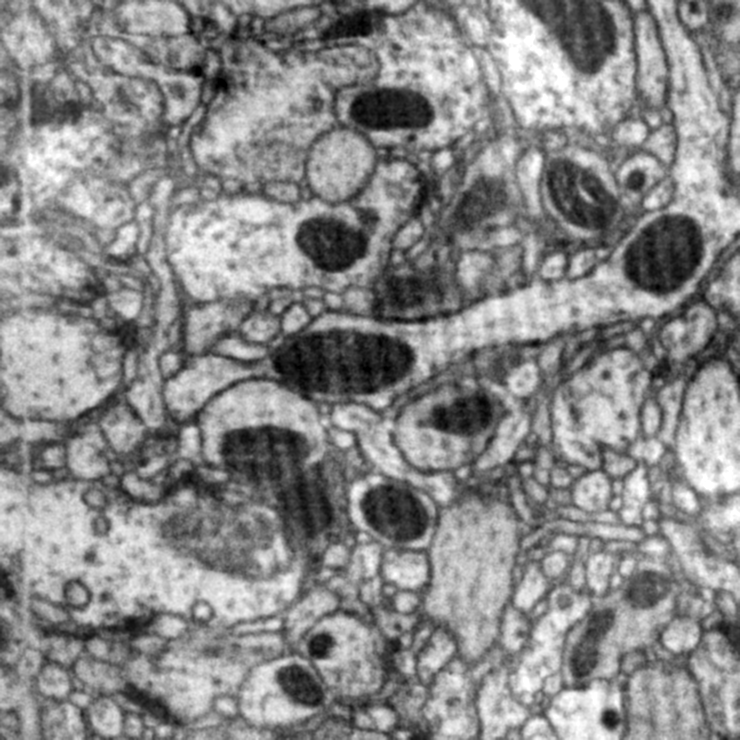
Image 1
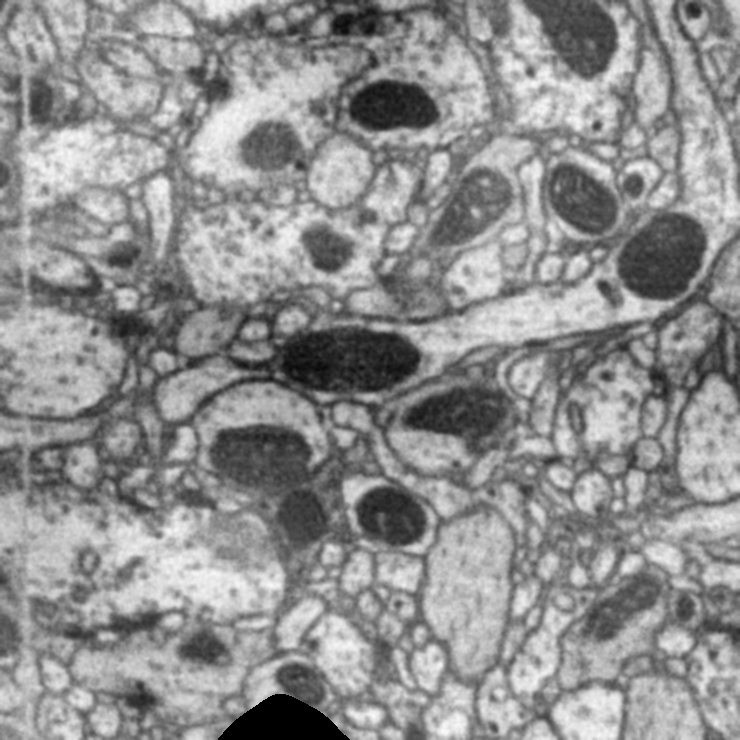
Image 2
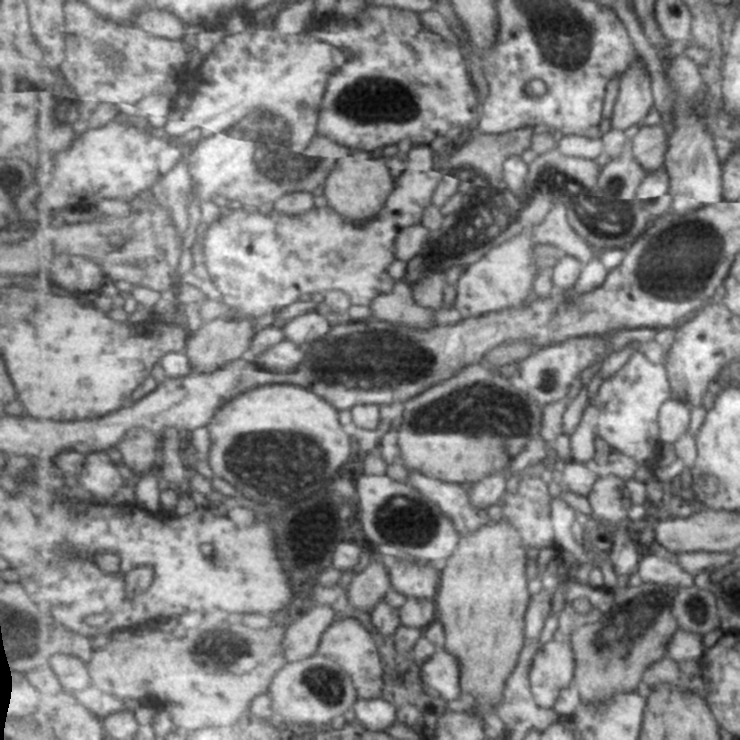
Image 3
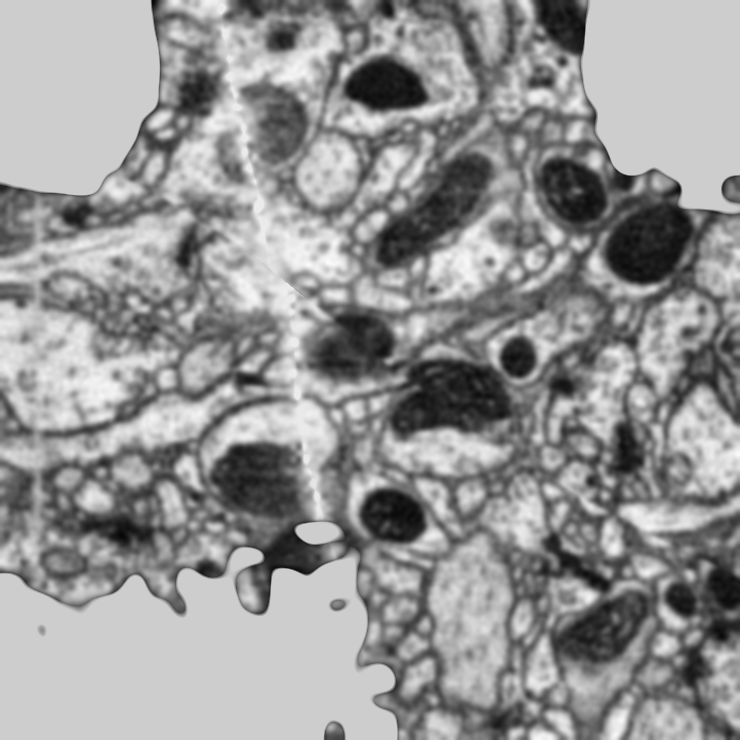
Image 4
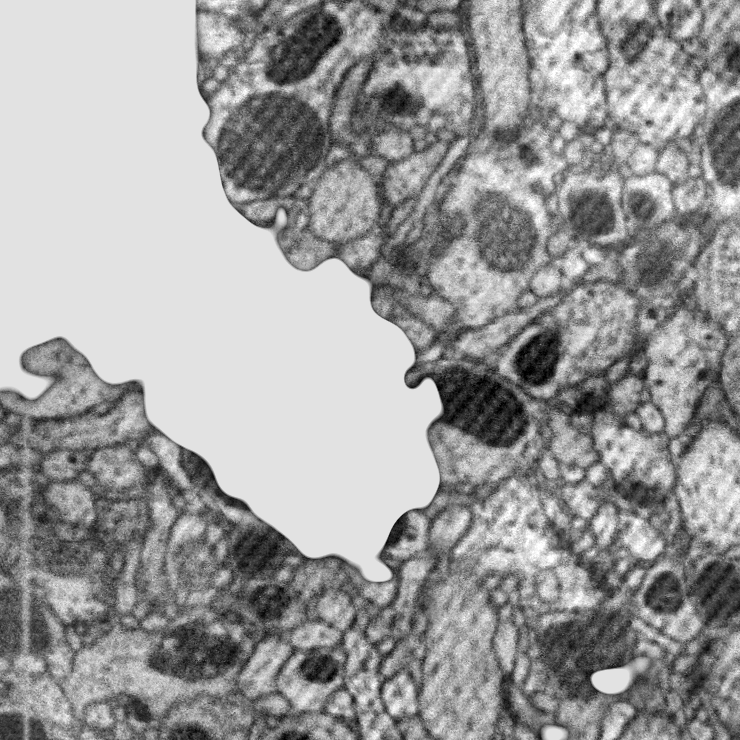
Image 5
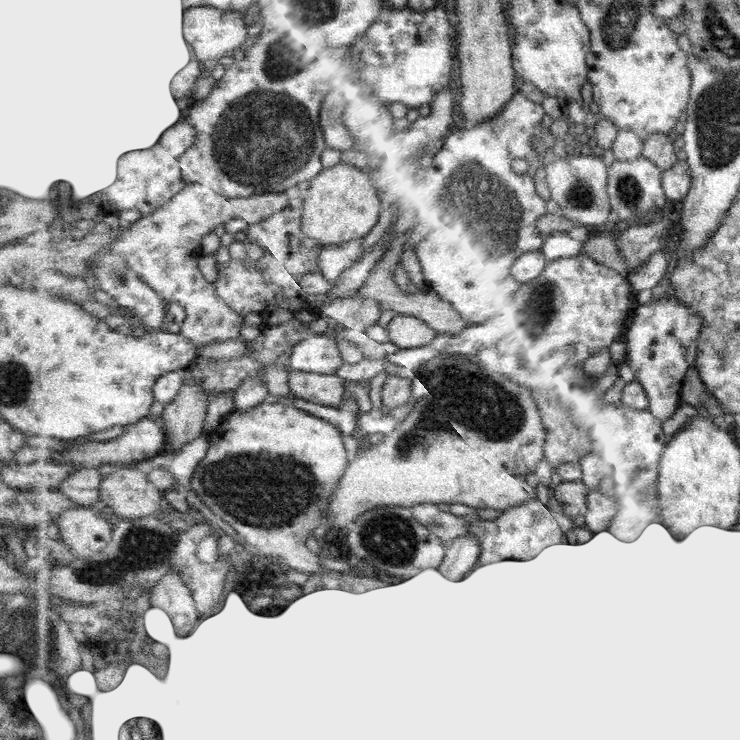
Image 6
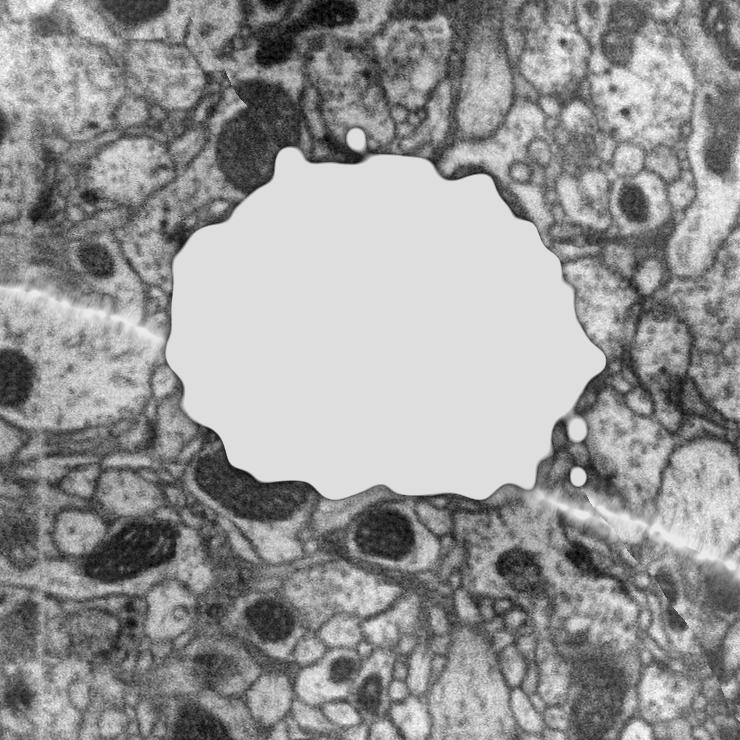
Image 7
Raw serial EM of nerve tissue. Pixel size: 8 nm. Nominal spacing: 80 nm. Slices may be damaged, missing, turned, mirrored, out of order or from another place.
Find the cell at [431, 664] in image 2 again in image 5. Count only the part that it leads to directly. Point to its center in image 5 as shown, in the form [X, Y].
[402, 698]

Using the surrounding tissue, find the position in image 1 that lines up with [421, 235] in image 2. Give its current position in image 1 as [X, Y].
[421, 235]

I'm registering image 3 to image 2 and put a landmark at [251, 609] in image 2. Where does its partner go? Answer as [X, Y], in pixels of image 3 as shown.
[269, 612]

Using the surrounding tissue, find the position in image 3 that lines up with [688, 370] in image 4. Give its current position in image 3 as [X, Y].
[718, 389]

